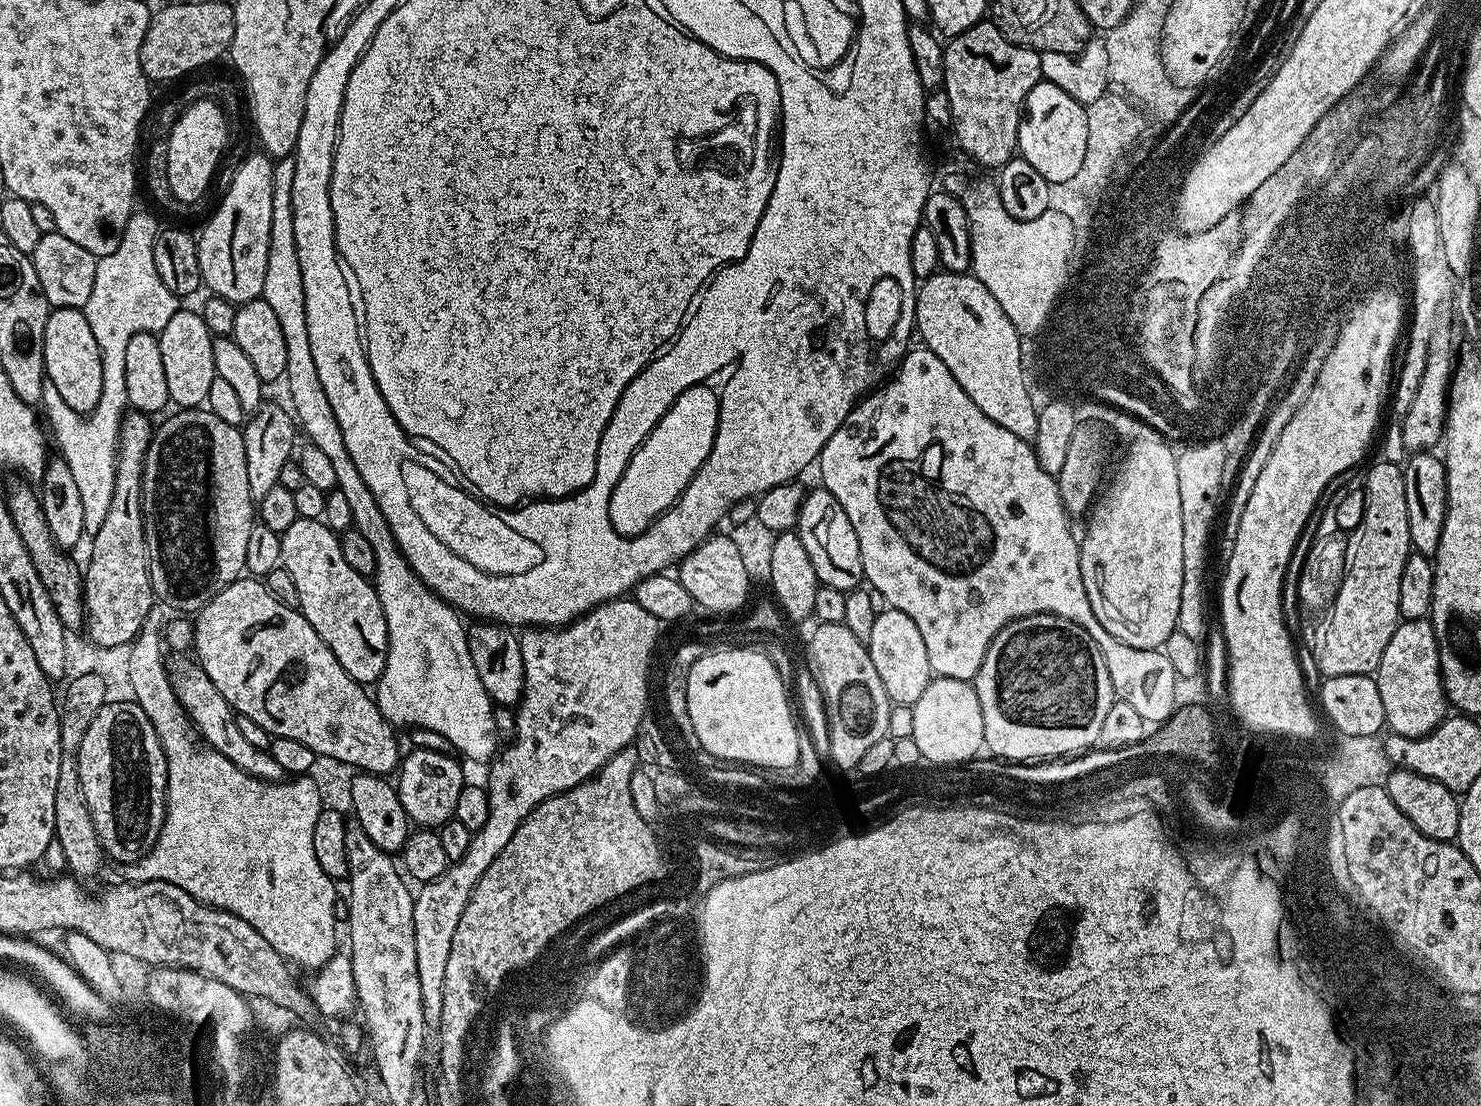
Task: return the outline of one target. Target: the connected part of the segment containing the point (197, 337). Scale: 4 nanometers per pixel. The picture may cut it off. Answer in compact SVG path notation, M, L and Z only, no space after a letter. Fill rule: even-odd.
M177 310L174 318L158 334L162 346L162 366L166 369L166 390L169 401L177 409L201 407L210 394L210 384L216 378L214 366L214 337L206 330L199 311L184 312Z

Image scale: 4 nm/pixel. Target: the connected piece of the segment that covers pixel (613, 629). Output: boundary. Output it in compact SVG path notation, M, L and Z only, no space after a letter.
M617 598L615 600L607 600L605 604L599 604L597 608L591 608L589 612L584 616L579 616L571 624L563 626L528 626L519 633L522 666L524 667L524 693L518 707L515 709L516 736L505 747L508 749L505 752L503 749L490 764L492 769L488 772L488 784L486 783L488 801L490 802L490 818L486 818L486 826L484 828L479 828L477 832L472 833L470 850L466 850L466 854L460 860L449 863L448 868L437 880L431 880L429 884L423 885L419 889L420 892L417 891L415 893L412 902L412 913L414 914L414 954L418 957L418 986L422 986L422 1014L424 1015L424 1055L422 1064L425 1069L428 1067L436 1070L440 1066L440 1051L442 1050L442 1034L440 1033L440 1023L442 1022L442 986L446 983L446 962L450 959L450 942L454 942L454 930L458 930L458 918L462 918L462 910L466 910L466 902L470 902L470 894L474 890L474 886L478 886L478 878L482 878L482 874L486 874L486 870L490 870L490 862L494 862L494 858L498 858L498 854L502 854L502 849L505 848L506 842L510 842L514 830L518 830L520 823L543 800L590 780L599 768L606 766L606 762L610 762L610 758L614 758L614 754L618 754L618 750L629 747L637 739L640 723L649 711L648 663L652 660L652 651L656 648L656 639L660 636L660 628L662 628L661 621L656 620L654 614L642 610L642 606L638 606L635 599Z

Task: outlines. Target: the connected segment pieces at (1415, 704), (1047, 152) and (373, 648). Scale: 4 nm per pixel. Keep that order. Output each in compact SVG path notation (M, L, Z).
M1431 619L1401 620L1400 625L1382 653L1382 662L1375 670L1374 679L1378 686L1378 694L1382 694L1382 710L1384 723L1395 735L1405 736L1413 740L1419 736L1430 734L1443 722L1446 715L1446 697L1444 683L1440 681L1440 659L1438 658L1438 642L1434 638Z
M1041 79L1024 100L1024 111L1020 118L1020 129L1016 142L1019 155L1026 162L1030 162L1030 166L1034 166L1034 170L1038 170L1038 174L1042 174L1042 178L1046 178L1049 184L1066 182L1081 169L1086 153L1085 105L1070 98L1066 90L1058 90L1058 86L1054 86L1049 80Z
M300 518L290 530L279 533L280 564L290 570L298 590L299 611L314 626L318 638L330 646L334 658L342 662L342 670L359 684L375 685L386 666L388 631L382 602L378 602L373 581L358 574L346 563L340 536L327 527L324 520Z

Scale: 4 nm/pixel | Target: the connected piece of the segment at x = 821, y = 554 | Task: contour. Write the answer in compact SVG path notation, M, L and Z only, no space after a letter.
M823 486L809 491L800 505L798 535L810 562L814 562L814 574L825 588L837 588L846 594L859 589L865 583L862 554L858 548L858 534L846 518L846 510L838 506L838 498L830 494Z

